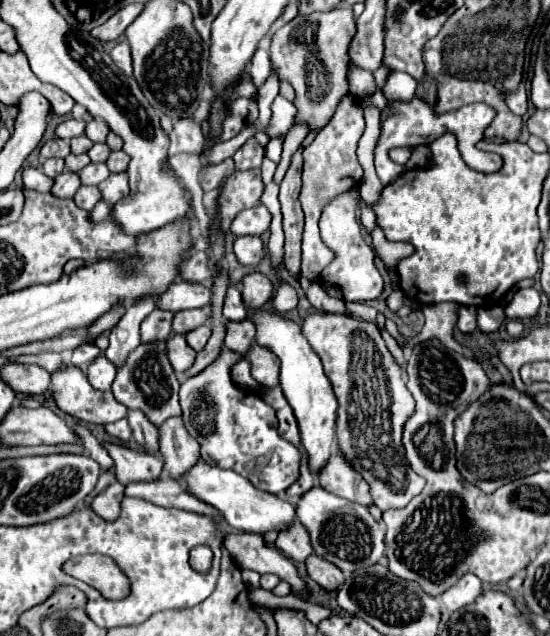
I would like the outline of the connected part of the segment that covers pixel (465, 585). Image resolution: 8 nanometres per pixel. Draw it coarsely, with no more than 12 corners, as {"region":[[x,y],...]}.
{"region":[[466,574],[442,594],[448,610],[472,604],[480,596],[480,580]]}

